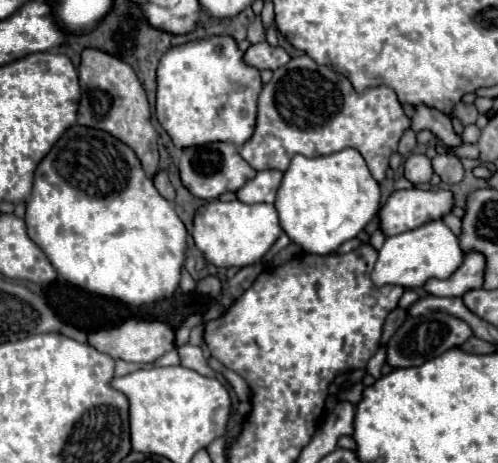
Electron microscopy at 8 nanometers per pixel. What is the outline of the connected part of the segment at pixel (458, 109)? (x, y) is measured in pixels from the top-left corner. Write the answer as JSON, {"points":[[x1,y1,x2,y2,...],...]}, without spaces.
{"points":[[459,103,459,105,455,105,455,109,453,109,451,115,459,117,463,121,463,125,471,125,471,123,477,121,479,111,477,111,477,107,473,103]]}

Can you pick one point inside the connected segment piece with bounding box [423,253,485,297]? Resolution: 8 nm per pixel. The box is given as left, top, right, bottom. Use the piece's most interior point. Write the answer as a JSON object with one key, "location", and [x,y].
{"location":[470,275]}

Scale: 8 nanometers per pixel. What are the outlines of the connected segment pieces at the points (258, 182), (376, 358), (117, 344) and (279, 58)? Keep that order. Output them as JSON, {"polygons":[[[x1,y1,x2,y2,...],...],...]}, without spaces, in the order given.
{"polygons":[[[275,169,259,171,237,191,237,199,243,203,273,203,281,179,283,179,281,171]],[[381,347,381,349,369,359,369,363,367,363,367,373,373,375,375,379,379,379,382,376,381,368,383,367,383,363,385,363,385,347]],[[127,319,125,323,117,327,99,329,99,331,89,333,87,343,99,349,101,353,107,353,113,359,123,359,131,363,151,363,175,347,175,331,159,319,151,319,151,321,149,319]],[[265,41,263,43,257,43,257,45,251,45,245,55,243,55,245,63,263,71,263,69,279,69,281,65,285,65,291,57,281,49,281,47,269,47]]]}

